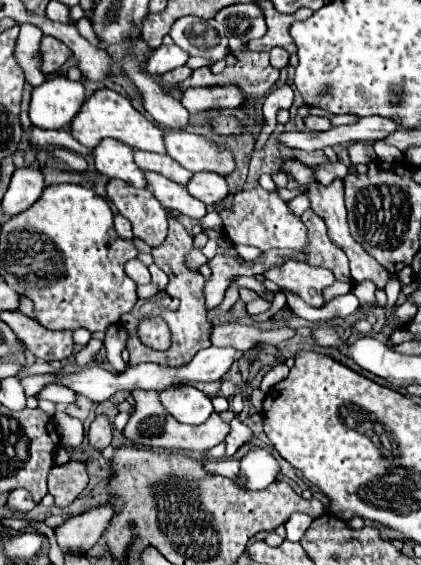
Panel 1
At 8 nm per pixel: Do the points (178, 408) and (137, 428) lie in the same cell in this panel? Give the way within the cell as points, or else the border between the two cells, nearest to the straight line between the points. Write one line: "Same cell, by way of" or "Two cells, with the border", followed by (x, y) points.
Two cells, with the border (158, 391), (158, 401), (161, 402), (162, 407), (175, 420), (181, 422), (181, 424), (193, 426), (204, 424), (214, 414), (214, 412)

